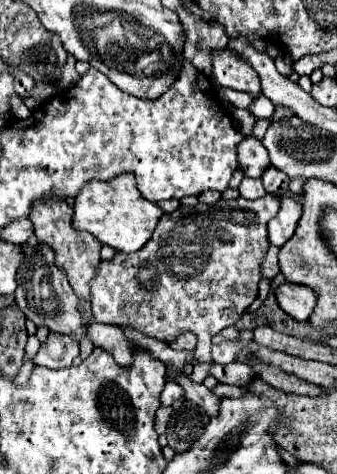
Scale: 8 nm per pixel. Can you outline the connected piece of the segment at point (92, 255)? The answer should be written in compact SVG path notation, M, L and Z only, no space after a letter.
M39 202L39 206L35 206L35 210L31 210L31 222L35 224L37 240L53 248L55 266L67 274L69 284L73 286L75 294L81 300L91 300L89 284L97 276L97 268L101 262L101 256L99 256L101 244L91 234L73 230L71 214L73 214L73 210L67 206L67 202Z

